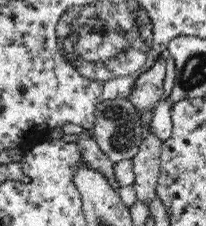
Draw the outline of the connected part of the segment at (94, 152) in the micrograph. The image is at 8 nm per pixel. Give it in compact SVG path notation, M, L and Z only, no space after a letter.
M87 134L76 137L76 146L80 149L82 161L85 161L90 168L107 178L107 182L115 188L120 189L117 178L115 178L115 163L113 163L98 146L95 139L91 140Z

